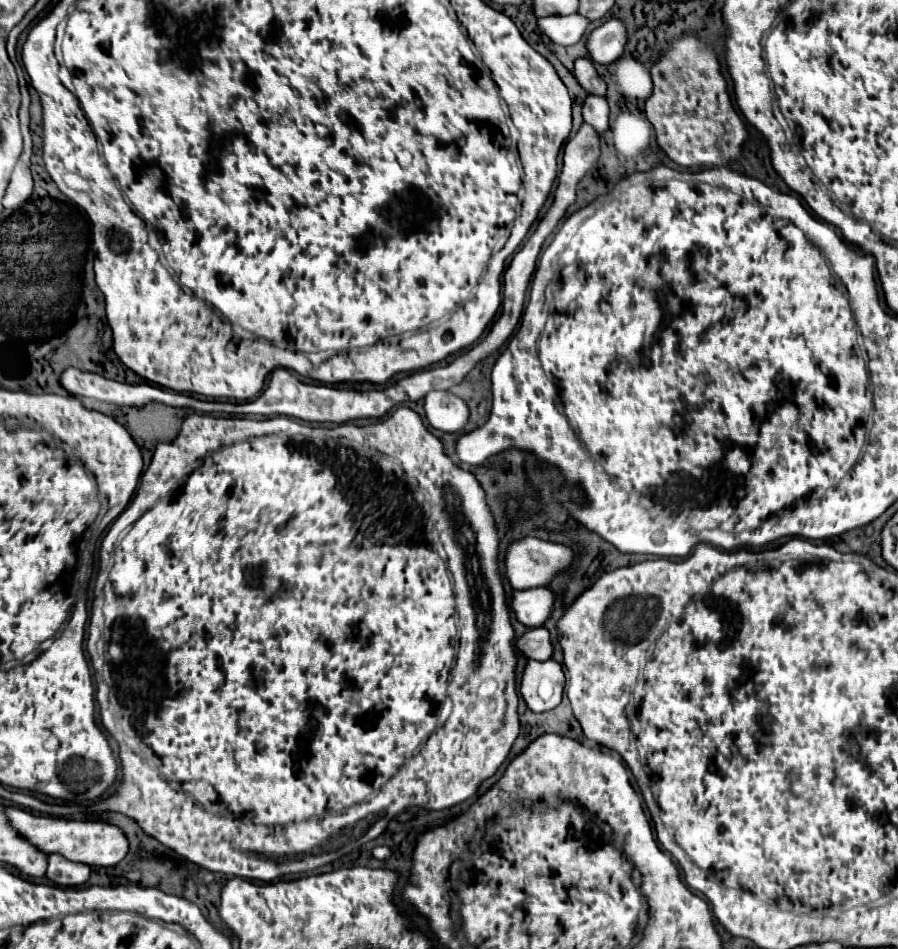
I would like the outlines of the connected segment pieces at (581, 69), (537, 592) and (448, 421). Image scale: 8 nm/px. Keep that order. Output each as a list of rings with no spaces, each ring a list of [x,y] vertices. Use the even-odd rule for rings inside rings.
[[[580,57],[576,59],[574,63],[574,77],[578,79],[578,83],[588,91],[588,93],[594,93],[594,95],[604,95],[606,93],[606,83],[604,79],[596,73],[594,69],[594,63],[586,57]]]
[[[524,589],[524,591],[514,591],[510,607],[516,613],[516,619],[528,627],[542,627],[556,605],[556,595],[546,589]]]
[[[430,391],[426,395],[426,417],[434,429],[440,431],[462,431],[470,419],[470,409],[466,401],[450,391]]]

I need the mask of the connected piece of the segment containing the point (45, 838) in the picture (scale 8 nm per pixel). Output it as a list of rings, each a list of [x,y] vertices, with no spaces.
[[[8,807],[6,813],[8,813],[14,829],[44,853],[62,853],[66,859],[80,861],[80,863],[86,863],[90,867],[118,865],[128,853],[128,839],[124,835],[124,831],[116,825],[110,825],[110,823],[40,817],[40,815],[32,815],[32,813],[16,809],[16,807]]]

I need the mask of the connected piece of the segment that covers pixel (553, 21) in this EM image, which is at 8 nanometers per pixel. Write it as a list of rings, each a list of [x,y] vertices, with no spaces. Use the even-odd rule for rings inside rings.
[[[574,13],[574,15],[552,15],[552,17],[542,17],[538,19],[538,27],[556,43],[556,45],[564,45],[564,47],[570,47],[570,45],[576,45],[586,29],[590,25],[590,19],[580,15],[580,13]]]

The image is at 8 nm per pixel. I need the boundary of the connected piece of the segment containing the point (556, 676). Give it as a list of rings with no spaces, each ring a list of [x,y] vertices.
[[[554,659],[550,661],[528,661],[524,675],[522,675],[522,685],[520,693],[526,701],[526,705],[534,713],[544,713],[550,709],[556,709],[562,701],[564,693],[564,671],[562,665]]]

